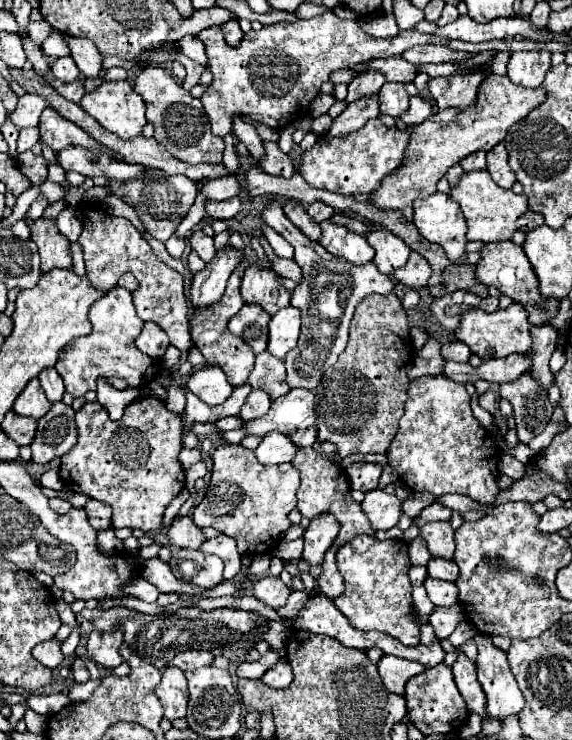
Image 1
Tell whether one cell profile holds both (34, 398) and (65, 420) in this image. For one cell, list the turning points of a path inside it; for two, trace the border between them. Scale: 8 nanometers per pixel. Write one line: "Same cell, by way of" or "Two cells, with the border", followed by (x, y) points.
Two cells, with the border (38, 420), (41, 419), (43, 415), (46, 415), (49, 412), (49, 409), (51, 409), (52, 404)

